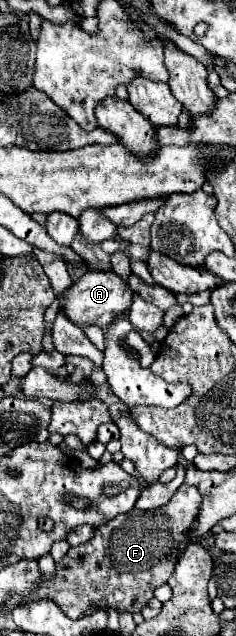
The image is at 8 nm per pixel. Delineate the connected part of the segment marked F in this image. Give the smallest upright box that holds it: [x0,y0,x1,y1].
[24,483,202,619]

